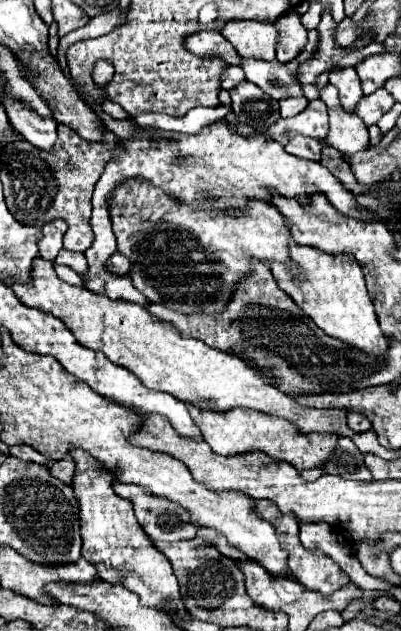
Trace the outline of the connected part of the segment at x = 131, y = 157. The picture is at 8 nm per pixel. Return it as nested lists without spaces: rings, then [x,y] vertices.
[[[215,121],[203,127],[195,135],[173,133],[173,131],[151,129],[151,127],[139,127],[139,131],[141,133],[135,137],[119,139],[123,141],[123,145],[127,145],[127,153],[113,157],[95,185],[93,215],[91,215],[91,229],[93,229],[95,241],[85,251],[89,271],[87,275],[83,275],[85,289],[93,293],[107,295],[111,299],[123,299],[123,301],[137,303],[143,307],[149,305],[143,293],[139,293],[131,281],[117,281],[105,269],[105,261],[111,257],[111,253],[117,251],[117,243],[115,243],[115,235],[111,229],[111,219],[109,219],[107,195],[115,189],[115,185],[131,177],[143,177],[151,181],[153,185],[161,187],[171,197],[191,207],[203,207],[203,209],[244,210],[249,199],[261,199],[265,203],[271,203],[271,197],[267,193],[269,189],[275,189],[279,195],[295,197],[301,203],[307,203],[309,201],[307,193],[311,193],[313,189],[319,189],[321,193],[327,195],[331,205],[343,215],[361,217],[361,219],[369,219],[371,215],[375,215],[371,209],[359,207],[355,201],[355,195],[345,191],[345,187],[321,163],[289,155],[283,149],[283,145],[279,145],[273,139],[267,139],[261,135],[243,137],[227,121]]]

